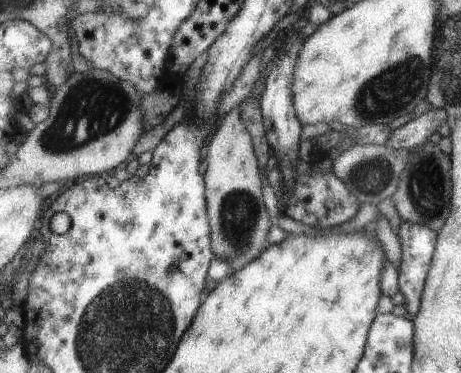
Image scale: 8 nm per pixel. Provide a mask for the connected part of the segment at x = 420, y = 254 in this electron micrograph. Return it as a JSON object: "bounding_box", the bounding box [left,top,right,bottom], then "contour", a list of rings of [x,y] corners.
{"bounding_box":[397,221,439,320],"contour":[[[406,221],[400,223],[397,236],[402,246],[398,288],[406,297],[403,306],[407,317],[414,320],[421,307],[439,236],[428,226],[413,225]]]}

